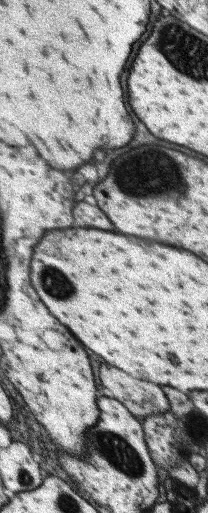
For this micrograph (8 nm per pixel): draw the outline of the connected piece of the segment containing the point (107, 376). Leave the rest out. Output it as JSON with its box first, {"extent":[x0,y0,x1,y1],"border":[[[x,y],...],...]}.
{"extent":[99,363,171,418],"border":[[[109,363],[101,365],[99,379],[101,379],[101,385],[107,387],[115,399],[121,399],[123,403],[127,403],[131,413],[138,417],[145,418],[171,409],[171,403],[165,391],[161,389],[161,385],[135,379],[129,373],[117,367],[111,367]]]}

